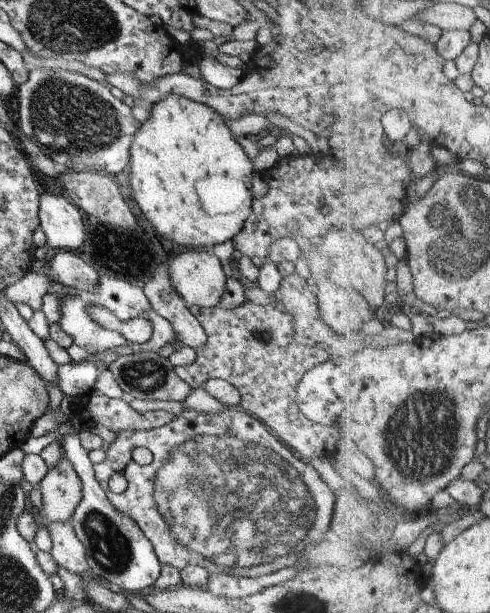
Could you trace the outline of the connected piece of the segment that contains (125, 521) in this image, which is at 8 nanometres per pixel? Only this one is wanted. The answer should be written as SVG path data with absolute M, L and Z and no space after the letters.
M78 433L66 435L60 440L62 456L75 469L82 486L82 497L73 509L67 522L73 527L77 540L83 545L88 572L97 575L119 588L123 592L139 592L153 585L159 576L159 562L151 543L128 516L120 513L104 495L95 480L92 463L87 452L81 447Z

